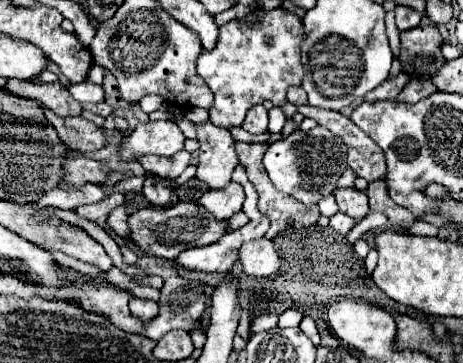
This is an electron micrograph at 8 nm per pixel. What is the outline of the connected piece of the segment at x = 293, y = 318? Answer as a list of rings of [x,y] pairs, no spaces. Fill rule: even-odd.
[[[286,310],[284,314],[280,314],[280,320],[278,320],[278,326],[284,328],[284,326],[298,326],[302,320],[302,314],[298,310]]]

